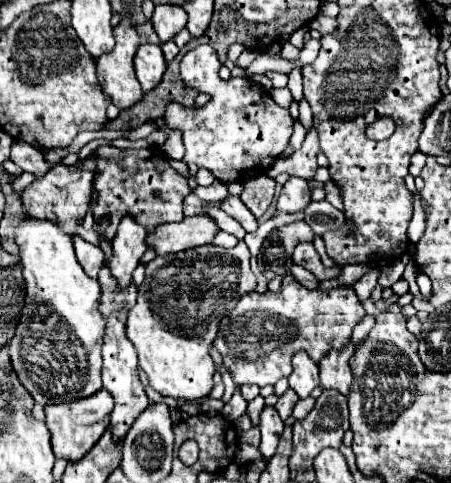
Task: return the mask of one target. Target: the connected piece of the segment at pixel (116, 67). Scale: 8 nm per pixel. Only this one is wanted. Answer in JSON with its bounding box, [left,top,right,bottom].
[97,17,143,109]

